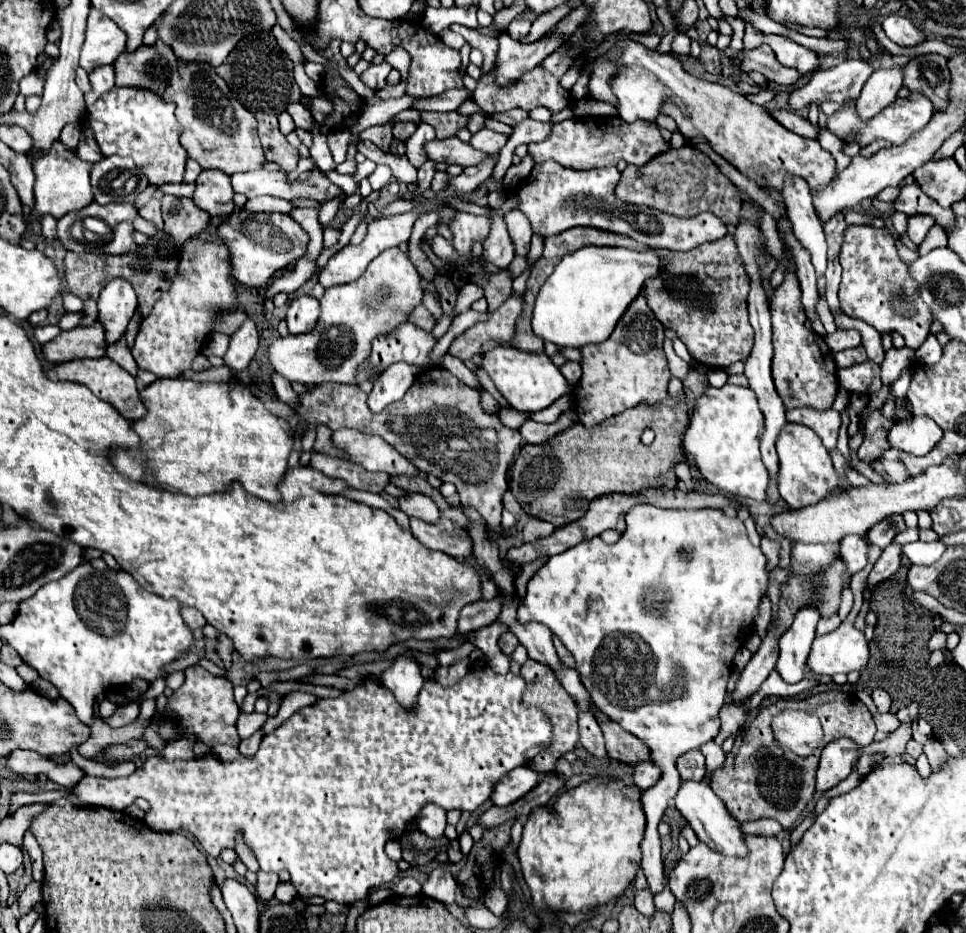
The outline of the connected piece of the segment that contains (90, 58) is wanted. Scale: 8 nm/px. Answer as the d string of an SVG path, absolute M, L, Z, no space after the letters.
M91 7L89 19L87 19L85 43L83 43L83 49L81 49L81 67L89 73L97 65L109 65L109 63L113 63L123 53L125 41L127 41L125 31L121 31L111 19L107 19L105 15L101 15L101 11L93 11L93 7Z

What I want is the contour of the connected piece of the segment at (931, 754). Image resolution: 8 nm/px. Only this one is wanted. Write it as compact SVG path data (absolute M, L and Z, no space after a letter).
M929 739L923 745L923 751L925 751L925 755L927 755L933 771L939 771L939 767L949 759L949 755L943 751L943 745L937 739Z

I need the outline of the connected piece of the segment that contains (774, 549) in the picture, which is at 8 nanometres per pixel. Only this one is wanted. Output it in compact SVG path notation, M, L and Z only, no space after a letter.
M761 539L761 551L767 557L767 571L773 571L777 567L777 555L779 555L779 543L777 541L769 541L769 539Z

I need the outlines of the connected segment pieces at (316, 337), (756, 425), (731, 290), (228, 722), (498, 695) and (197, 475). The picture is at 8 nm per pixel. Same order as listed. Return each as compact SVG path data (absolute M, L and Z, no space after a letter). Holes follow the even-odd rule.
M399 247L385 249L369 263L367 271L357 281L325 291L319 303L321 311L327 313L319 315L313 331L273 341L269 347L269 363L289 381L305 385L327 381L355 385L359 367L371 355L371 341L377 335L387 335L401 323L407 323L407 317L421 303L421 297L421 277L407 255ZM377 293L383 293L381 301L377 299Z
M729 383L721 389L707 387L695 403L691 423L683 437L683 447L709 483L731 495L763 501L769 473L759 455L761 431L763 415L749 387L735 387Z
M727 233L719 241L703 243L685 253L659 249L659 255L663 261L661 273L645 283L643 293L663 327L675 331L689 355L709 369L725 369L737 361L745 361L753 347L753 327L747 313L751 279L745 265L739 263L733 235Z
M195 665L187 669L185 683L173 691L171 697L167 697L167 707L163 715L173 717L183 737L193 735L197 743L203 743L207 747L215 747L217 743L227 745L239 745L239 735L235 731L235 721L239 715L239 705L233 699L233 685L227 679L215 677L203 667Z
M477 663L471 667L471 671L453 687L441 687L437 681L425 681L421 695L419 695L419 705L417 711L405 711L395 699L393 695L387 691L387 687L381 685L381 681L377 679L365 679L363 687L357 687L353 691L345 691L341 697L337 699L319 699L315 705L305 707L301 711L297 711L295 715L291 715L283 725L279 725L273 733L265 735L261 741L261 747L257 751L257 755L253 759L247 759L243 755L239 755L233 763L223 763L213 755L201 757L201 759L189 759L189 761L165 761L159 757L149 757L141 769L137 769L135 773L127 775L127 777L119 777L119 779L103 779L103 777L85 777L81 779L81 783L77 783L75 787L71 787L71 797L83 805L93 805L93 807L107 807L113 811L121 811L129 805L135 803L137 797L143 797L151 803L151 811L145 817L145 823L153 829L153 831L189 831L193 837L197 837L203 845L203 849L213 855L219 857L221 849L225 847L235 847L235 837L237 833L243 835L245 843L253 849L253 853L257 855L257 861L261 865L263 871L273 871L279 873L283 869L287 869L291 873L291 881L297 889L297 893L301 897L323 897L325 901L335 901L341 905L351 905L359 899L367 897L367 891L383 885L383 883L391 883L397 875L397 863L391 861L383 847L389 839L399 839L405 833L405 827L409 821L413 821L417 817L417 813L421 811L421 807L429 801L449 809L459 809L459 811L475 811L481 803L485 803L495 787L495 783L507 775L511 769L529 763L537 753L541 753L545 749L545 743L551 741L551 723L549 719L545 719L545 715L541 715L541 711L537 711L537 707L525 707L521 703L521 695L525 693L525 681L521 679L521 675L497 675L489 669L489 665L485 663Z
M157 379L147 387L141 387L139 399L147 407L147 413L131 423L131 429L137 431L141 447L139 449L113 449L109 459L121 475L127 475L133 481L147 483L155 489L183 493L189 497L209 495L215 491L225 491L237 481L247 493L269 501L279 503L281 495L277 483L287 471L287 457L291 451L293 439L281 429L279 419L269 413L259 397L255 397L247 387L237 385L229 389L227 383L197 383L191 379Z

